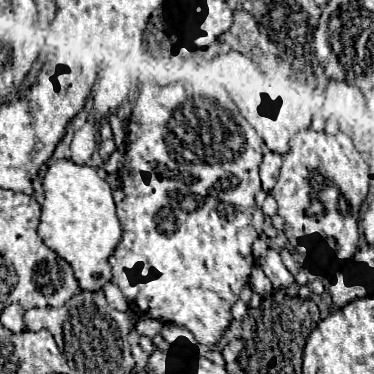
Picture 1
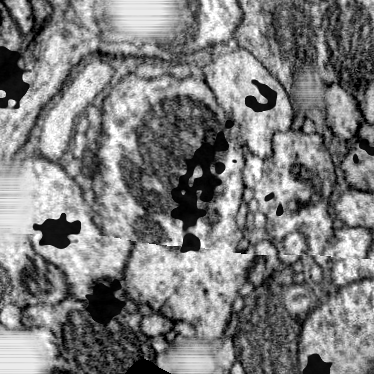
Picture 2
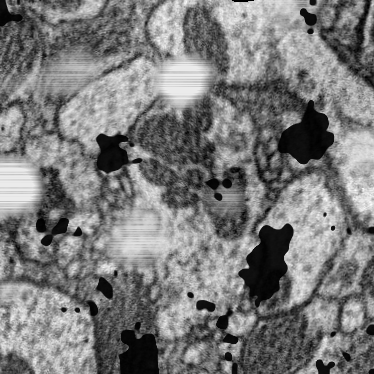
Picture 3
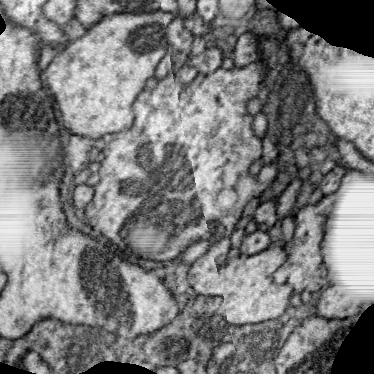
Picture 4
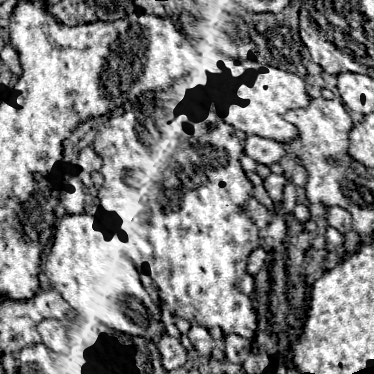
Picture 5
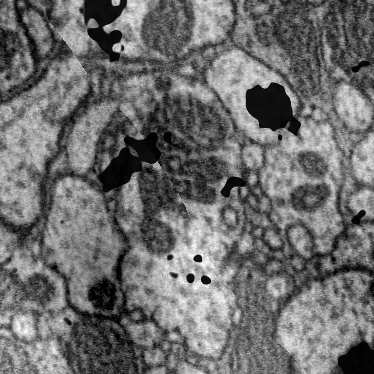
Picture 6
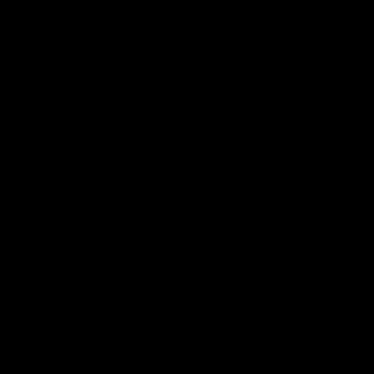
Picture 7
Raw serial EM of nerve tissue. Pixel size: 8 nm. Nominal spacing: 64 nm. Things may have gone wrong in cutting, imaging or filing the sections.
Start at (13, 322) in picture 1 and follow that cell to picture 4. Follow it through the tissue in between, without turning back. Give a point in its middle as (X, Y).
(58, 8)

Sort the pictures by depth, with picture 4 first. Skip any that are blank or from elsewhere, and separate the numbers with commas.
4, 5, 3, 6, 2, 1

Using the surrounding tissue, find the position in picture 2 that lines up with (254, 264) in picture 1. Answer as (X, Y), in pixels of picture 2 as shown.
(254, 263)

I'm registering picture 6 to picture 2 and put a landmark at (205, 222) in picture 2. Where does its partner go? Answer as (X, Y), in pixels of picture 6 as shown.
(201, 203)

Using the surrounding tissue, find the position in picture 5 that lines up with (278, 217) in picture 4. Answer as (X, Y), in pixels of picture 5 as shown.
(288, 178)

